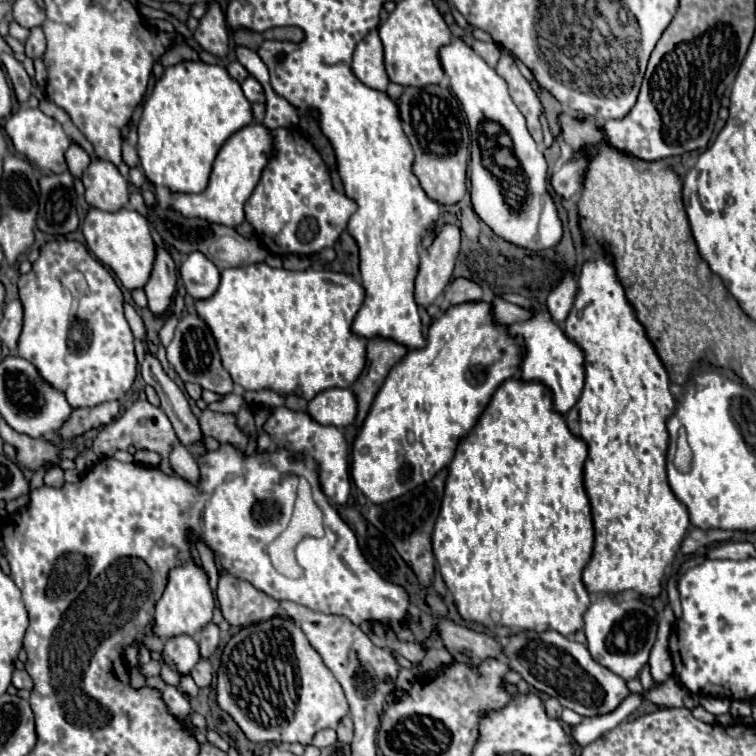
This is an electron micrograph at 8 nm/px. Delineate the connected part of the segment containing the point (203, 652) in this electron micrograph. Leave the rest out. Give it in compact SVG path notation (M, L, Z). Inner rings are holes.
M210 622L210 624L206 624L194 638L196 638L198 644L200 644L200 658L202 658L202 660L208 660L208 658L214 654L214 650L218 648L220 630L218 630L216 624Z

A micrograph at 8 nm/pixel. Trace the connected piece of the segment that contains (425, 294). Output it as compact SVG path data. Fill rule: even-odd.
M444 224L428 250L420 250L420 272L416 276L416 302L430 306L438 300L452 280L456 256L460 250L460 228Z

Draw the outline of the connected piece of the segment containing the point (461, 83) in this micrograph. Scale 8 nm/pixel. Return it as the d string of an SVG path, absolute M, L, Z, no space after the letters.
M454 38L452 44L440 50L440 62L444 66L444 72L450 76L450 88L460 100L462 110L466 112L470 124L470 184L472 184L470 198L474 212L480 216L482 222L486 222L492 228L496 236L500 236L502 240L514 246L526 250L554 248L562 240L564 226L558 208L554 204L554 198L548 192L548 178L546 178L548 164L542 154L542 148L534 142L534 138L526 128L526 118L512 102L506 82L460 38Z

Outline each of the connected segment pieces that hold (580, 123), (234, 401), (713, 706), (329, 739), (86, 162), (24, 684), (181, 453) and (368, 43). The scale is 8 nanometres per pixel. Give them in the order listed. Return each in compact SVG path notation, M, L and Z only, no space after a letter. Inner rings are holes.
M560 114L562 124L562 138L572 146L574 152L578 152L584 144L600 144L602 132L594 128L588 120L578 120L568 114Z
M234 392L234 394L228 394L226 398L218 400L218 402L208 404L208 408L214 410L214 412L232 412L232 414L236 414L236 412L240 410L242 402L244 402L242 394L240 394L240 392Z
M704 696L704 698L700 700L700 704L702 704L708 712L712 712L714 716L726 714L726 712L728 712L728 708L730 708L730 702L728 702L728 700L722 700L722 698L712 698L712 696Z
M330 728L320 730L320 732L314 736L314 740L312 740L312 744L314 744L316 748L326 748L326 746L330 746L330 744L334 744L334 742L336 742L336 732L330 730Z
M70 142L70 148L66 150L66 164L68 164L68 170L70 174L80 180L84 170L90 166L90 156L86 154L84 148L80 148L76 142Z
M18 670L16 674L14 674L14 678L12 678L12 684L20 690L20 688L26 688L26 690L32 690L32 678L30 678L30 674L26 672L26 670Z
M174 444L174 448L170 450L170 466L172 470L186 478L188 482L194 482L198 478L198 466L194 462L194 456L190 456L190 450L184 444Z
M372 30L362 42L358 42L352 60L354 74L374 90L386 90L388 76L384 68L384 48L376 30Z

